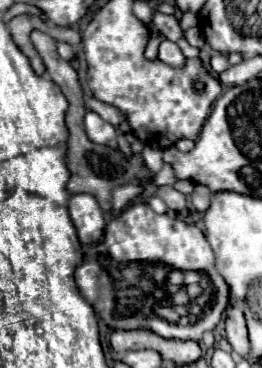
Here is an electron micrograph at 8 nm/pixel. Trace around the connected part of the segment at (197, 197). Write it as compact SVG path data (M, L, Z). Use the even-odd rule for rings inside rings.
M196 184L194 192L192 192L192 204L194 204L194 208L196 208L198 212L206 212L206 210L208 210L210 198L212 198L212 192L210 192L206 186Z

